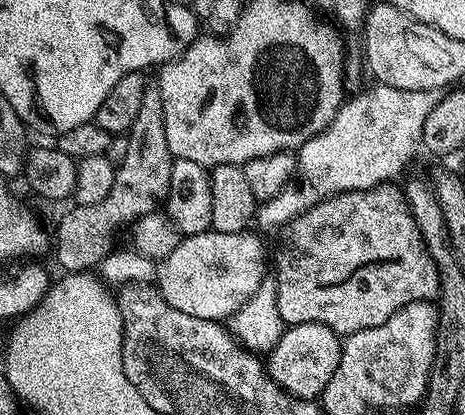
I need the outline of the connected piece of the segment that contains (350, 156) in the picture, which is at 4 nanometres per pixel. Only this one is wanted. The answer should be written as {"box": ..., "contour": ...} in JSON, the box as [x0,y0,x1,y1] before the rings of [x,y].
{"box":[256,83,439,229],"contour":[[[374,83],[372,87],[358,96],[350,95],[324,131],[306,142],[302,148],[296,149],[297,175],[287,186],[283,186],[283,190],[279,190],[279,194],[275,194],[275,198],[264,201],[258,207],[256,227],[280,229],[329,196],[351,190],[367,190],[374,188],[376,184],[388,184],[398,179],[396,176],[412,162],[417,148],[419,152],[422,147],[423,122],[427,122],[427,114],[431,114],[439,96],[436,91],[399,90],[386,84]]]}

